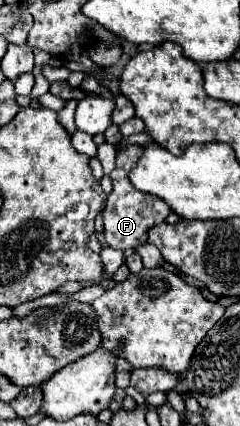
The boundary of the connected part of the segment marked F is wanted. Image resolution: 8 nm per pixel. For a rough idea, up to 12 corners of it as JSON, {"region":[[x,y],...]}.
{"region":[[140,145],[118,151],[110,173],[104,237],[114,249],[144,245],[170,215],[164,201],[134,189],[128,173]]}

